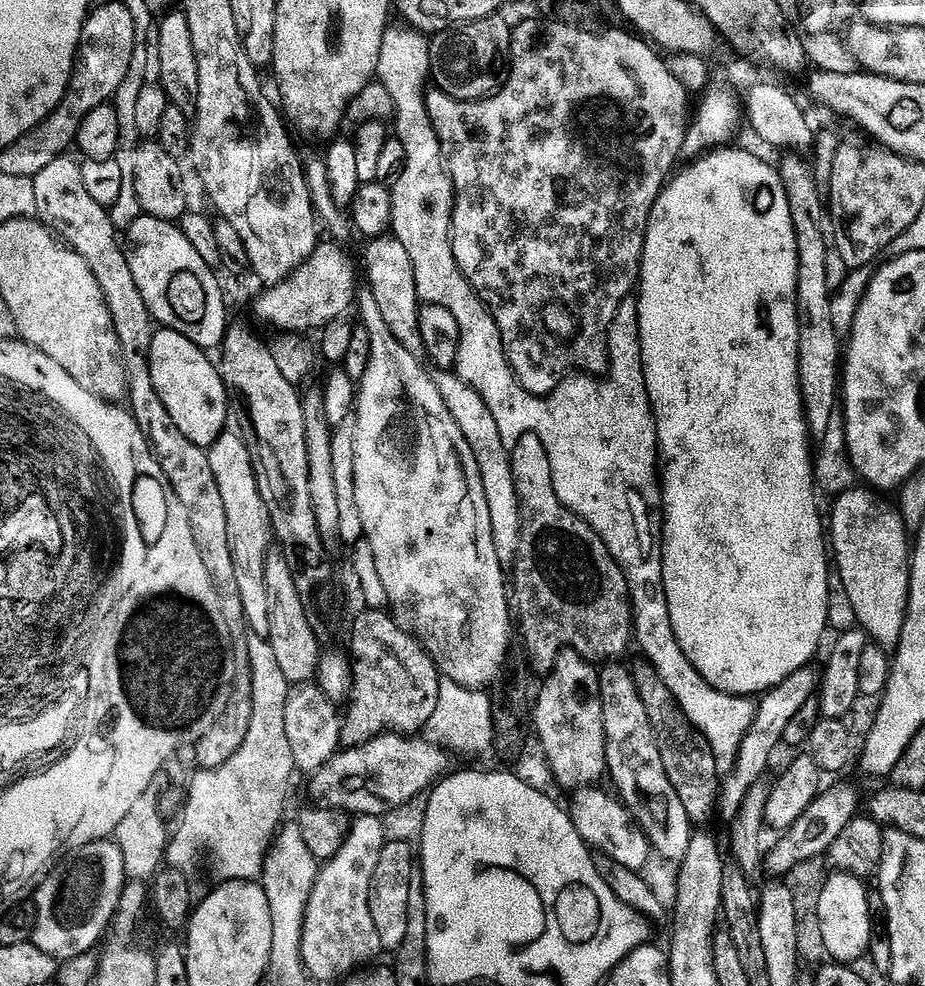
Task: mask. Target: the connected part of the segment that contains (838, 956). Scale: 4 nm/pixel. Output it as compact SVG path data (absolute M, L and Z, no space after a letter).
M836 870L819 889L820 901L816 910L822 922L828 956L842 965L851 965L872 944L872 904L868 901L868 888L848 870Z

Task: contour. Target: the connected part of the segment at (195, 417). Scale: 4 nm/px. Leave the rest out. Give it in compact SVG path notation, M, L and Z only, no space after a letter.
M161 327L152 337L152 345L149 350L150 378L152 390L157 401L164 403L167 419L174 422L176 429L190 442L194 442L199 448L208 450L216 443L216 439L226 431L224 424L228 420L228 395L224 377L220 375L220 369L215 363L208 361L209 353L190 342L180 332L173 328Z

